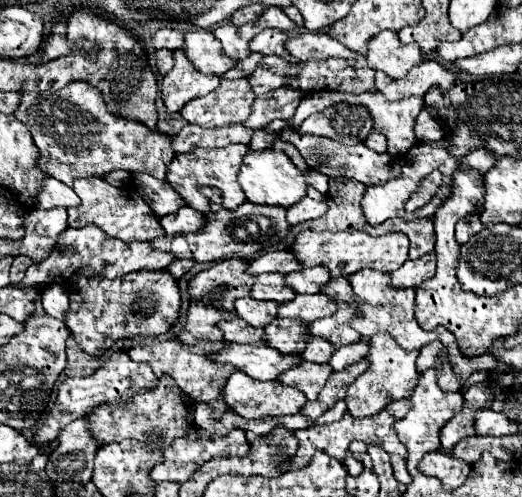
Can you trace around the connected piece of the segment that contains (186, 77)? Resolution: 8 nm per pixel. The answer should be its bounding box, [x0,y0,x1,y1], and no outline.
[162,47,220,111]

